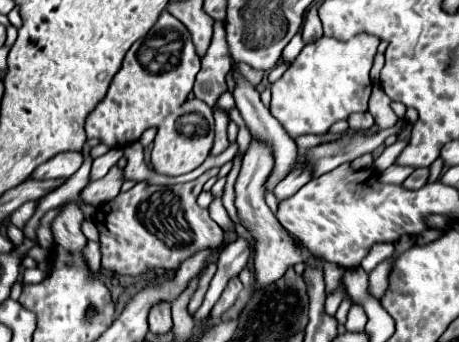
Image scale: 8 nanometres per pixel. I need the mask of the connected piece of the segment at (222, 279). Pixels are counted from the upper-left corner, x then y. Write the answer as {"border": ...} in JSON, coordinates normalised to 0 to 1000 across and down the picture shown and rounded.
{"border":[[[525,693],[512,711],[503,711],[503,716],[490,722],[490,734],[473,757],[473,798],[468,798],[468,810],[455,827],[447,874],[442,874],[438,898],[425,909],[425,921],[420,921],[425,939],[442,939],[442,933],[455,927],[460,898],[481,868],[481,851],[490,845],[490,833],[499,827],[499,816],[508,804],[521,804],[521,792],[538,775],[542,746],[547,746],[547,716],[534,699],[525,699]]]}

